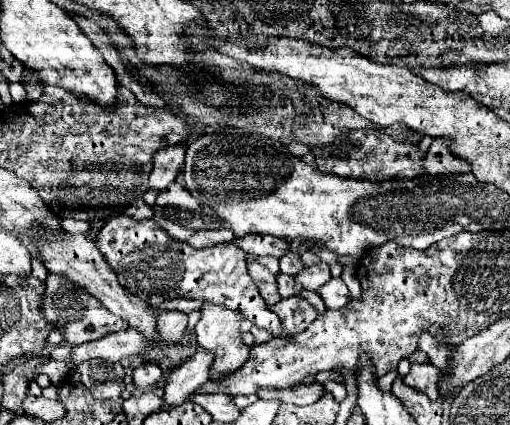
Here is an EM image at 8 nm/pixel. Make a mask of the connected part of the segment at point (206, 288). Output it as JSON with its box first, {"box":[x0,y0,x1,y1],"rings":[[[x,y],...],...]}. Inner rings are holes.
{"box":[94,215,286,337],"rings":[[[128,215],[106,219],[94,243],[106,257],[106,263],[114,269],[120,285],[136,297],[142,297],[150,307],[156,307],[172,297],[202,299],[242,311],[246,319],[258,327],[268,329],[274,337],[286,337],[278,317],[266,309],[266,303],[262,301],[254,281],[246,271],[246,253],[232,243],[194,249],[168,237],[166,231],[154,225],[152,219],[136,221]]]}

